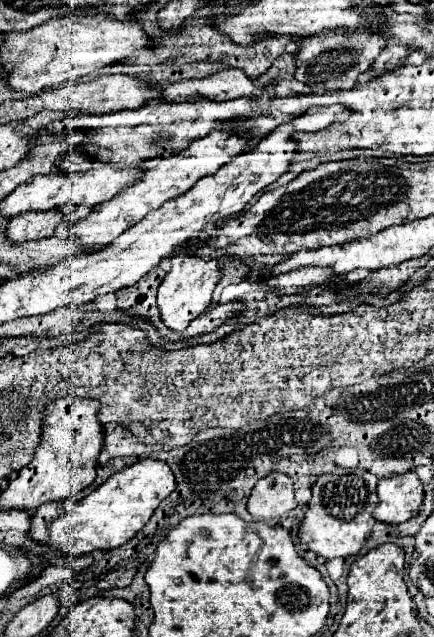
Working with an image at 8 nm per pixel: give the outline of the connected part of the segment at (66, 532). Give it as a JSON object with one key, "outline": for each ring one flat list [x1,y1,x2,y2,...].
{"outline":[[139,460,137,464,113,474,105,484,93,490,79,502,47,502,41,504,31,518,29,536,59,550,65,556,77,558,95,550,115,550,129,542,151,518,155,508,175,490,175,476,161,460]]}

